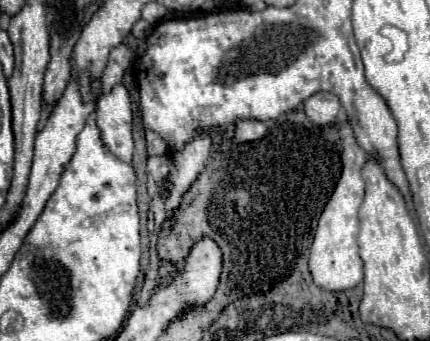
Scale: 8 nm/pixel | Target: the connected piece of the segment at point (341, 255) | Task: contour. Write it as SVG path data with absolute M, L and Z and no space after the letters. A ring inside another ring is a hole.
M344 121L340 123L340 135L342 135L342 175L340 181L326 203L320 219L318 219L318 229L310 247L310 273L312 279L318 287L324 287L328 291L346 291L356 287L364 279L364 261L358 255L358 227L360 227L360 217L358 209L362 207L364 201L364 179L362 179L362 167L368 161L364 149L354 139L354 133L350 125Z

